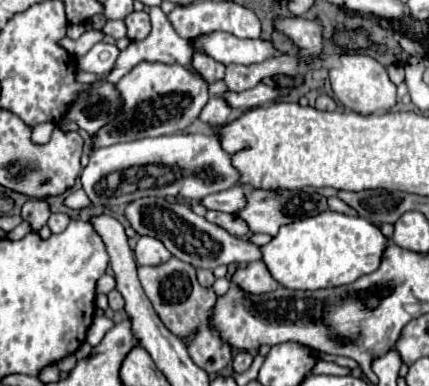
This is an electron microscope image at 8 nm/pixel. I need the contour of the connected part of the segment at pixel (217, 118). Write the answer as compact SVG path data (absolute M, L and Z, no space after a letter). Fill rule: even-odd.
M210 97L210 101L204 105L200 113L200 121L210 125L224 125L230 119L232 109L226 105L222 97Z

